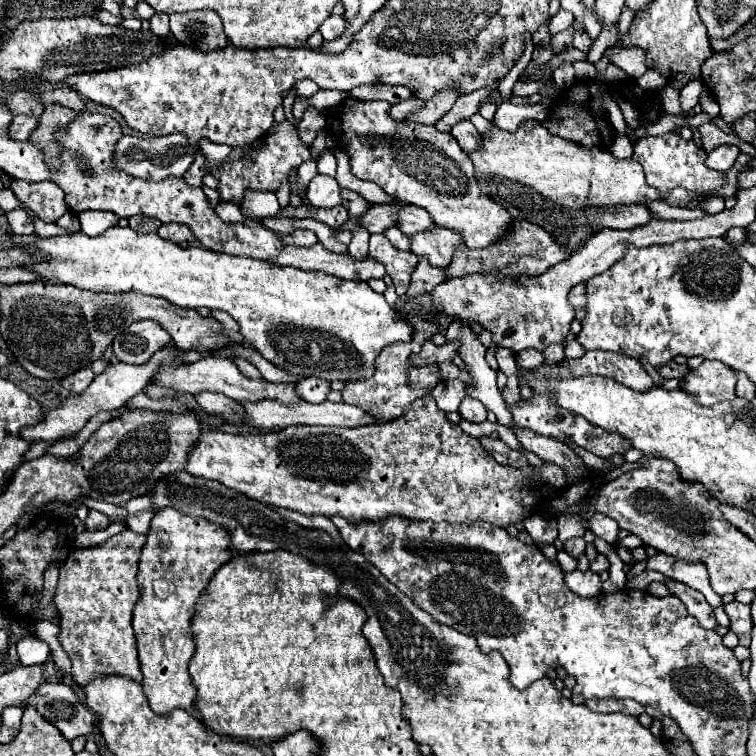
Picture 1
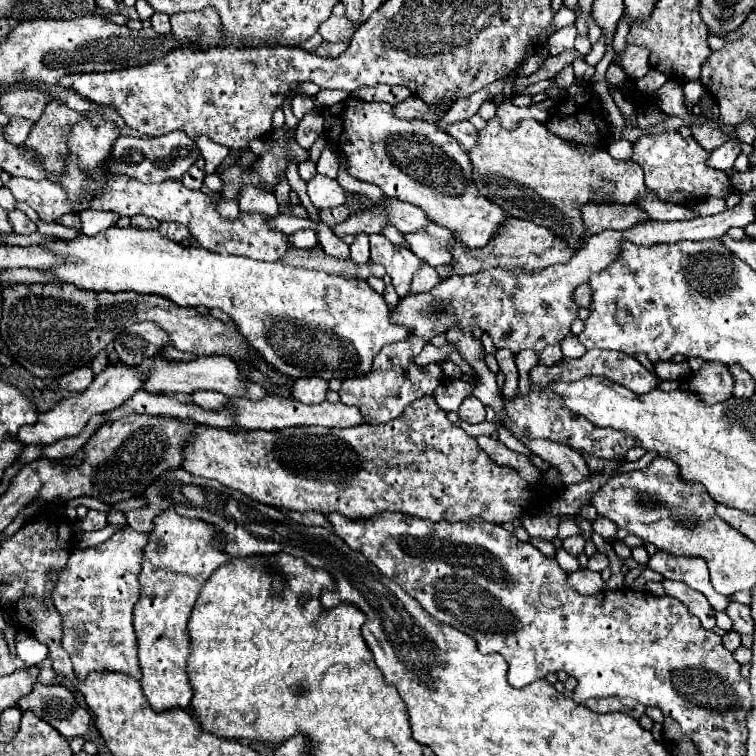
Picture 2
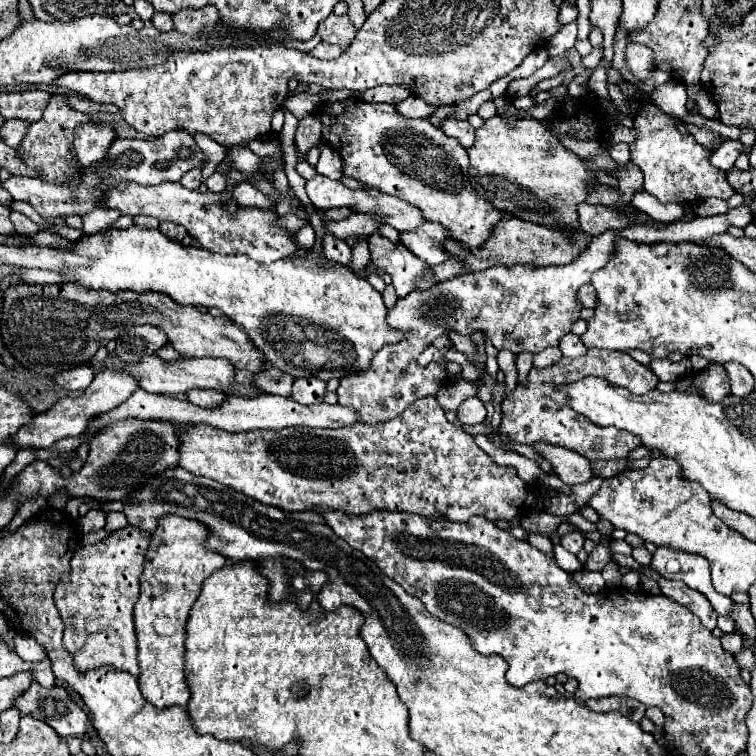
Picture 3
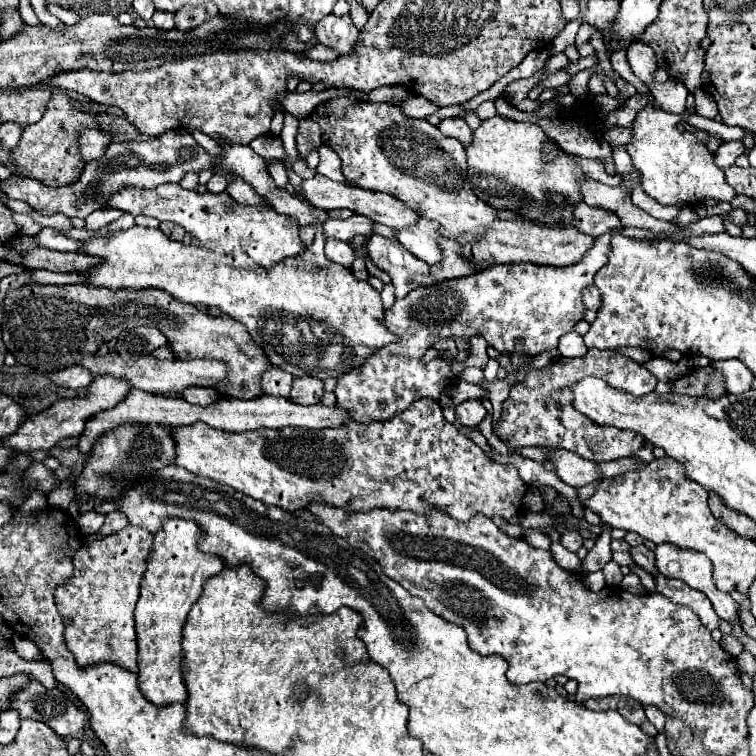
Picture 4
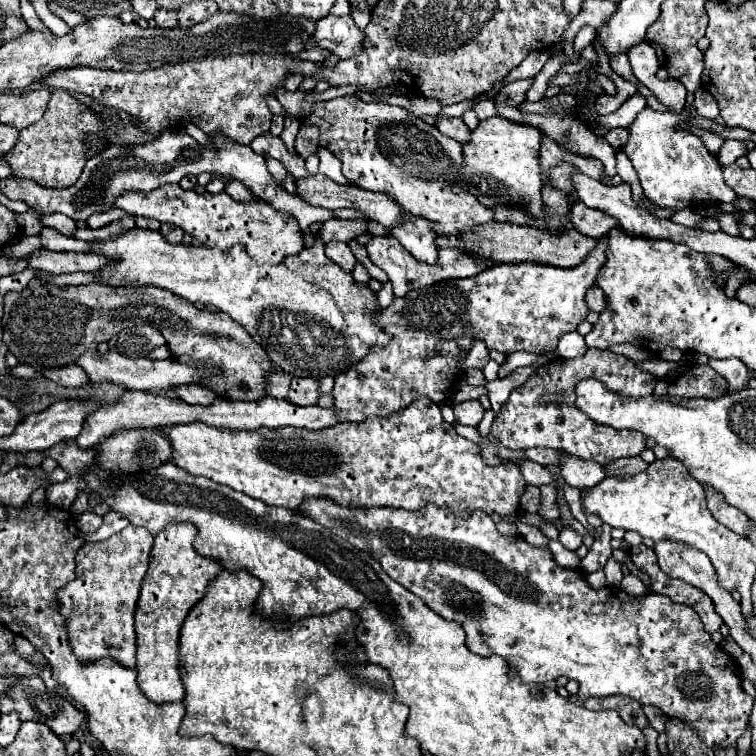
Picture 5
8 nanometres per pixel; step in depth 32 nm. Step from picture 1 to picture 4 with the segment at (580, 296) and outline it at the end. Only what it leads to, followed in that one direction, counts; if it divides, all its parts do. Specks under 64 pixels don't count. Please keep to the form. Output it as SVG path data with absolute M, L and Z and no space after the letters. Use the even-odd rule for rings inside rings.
M586 286L582 292L582 302L588 310L598 310L600 308L600 292L596 286Z

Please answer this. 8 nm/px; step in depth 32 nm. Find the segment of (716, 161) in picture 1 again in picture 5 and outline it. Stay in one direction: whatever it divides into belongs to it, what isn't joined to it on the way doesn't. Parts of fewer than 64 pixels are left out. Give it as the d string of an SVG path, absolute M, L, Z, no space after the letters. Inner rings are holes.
M726 140L724 144L722 144L722 148L718 150L718 154L716 154L716 160L718 160L718 164L724 168L724 166L728 166L728 164L734 164L736 162L736 158L738 156L744 156L748 150L746 150L746 144L744 142L740 142L740 140Z

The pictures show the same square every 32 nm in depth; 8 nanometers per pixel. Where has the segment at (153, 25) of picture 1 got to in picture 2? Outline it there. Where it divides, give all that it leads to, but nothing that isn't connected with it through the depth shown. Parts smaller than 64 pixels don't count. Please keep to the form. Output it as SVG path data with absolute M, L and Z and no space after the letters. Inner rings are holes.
M154 14L152 18L150 18L150 24L152 24L152 28L158 32L158 34L168 34L170 32L170 20L168 20L170 16L168 14Z

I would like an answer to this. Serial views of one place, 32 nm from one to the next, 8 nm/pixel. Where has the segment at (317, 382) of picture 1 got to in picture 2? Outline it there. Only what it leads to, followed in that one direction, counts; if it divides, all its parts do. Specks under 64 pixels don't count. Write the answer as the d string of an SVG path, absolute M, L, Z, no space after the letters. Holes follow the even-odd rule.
M298 378L292 386L292 394L296 400L304 404L318 404L326 400L328 382L322 378Z

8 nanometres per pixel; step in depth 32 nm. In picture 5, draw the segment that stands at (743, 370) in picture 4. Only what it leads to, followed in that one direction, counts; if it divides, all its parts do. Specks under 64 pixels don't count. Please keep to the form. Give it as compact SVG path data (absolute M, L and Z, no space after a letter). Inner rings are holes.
M726 358L726 360L708 360L708 364L720 374L724 376L724 380L728 382L728 388L732 388L732 392L740 392L744 388L748 388L748 382L752 380L750 370L744 366L744 362L736 360L736 358Z

